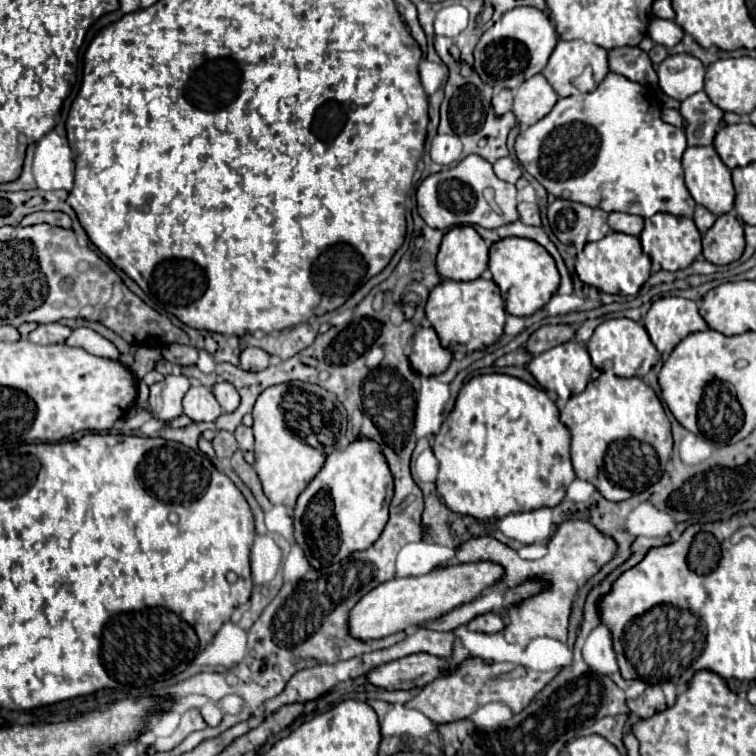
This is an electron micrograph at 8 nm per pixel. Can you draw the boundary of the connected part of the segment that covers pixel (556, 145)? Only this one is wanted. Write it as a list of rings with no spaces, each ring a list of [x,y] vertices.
[[[609,72],[593,92],[559,98],[545,118],[521,130],[515,140],[515,154],[521,166],[535,176],[549,194],[605,212],[627,212],[643,218],[657,212],[673,216],[693,214],[697,204],[683,182],[681,166],[685,148],[685,132],[661,120],[661,104],[655,92],[615,72]]]

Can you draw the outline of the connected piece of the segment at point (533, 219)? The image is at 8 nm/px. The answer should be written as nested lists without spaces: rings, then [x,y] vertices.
[[[519,202],[517,206],[519,210],[519,216],[521,216],[521,222],[523,224],[529,224],[529,226],[541,226],[541,218],[539,218],[539,208],[537,204],[529,204],[529,202]]]

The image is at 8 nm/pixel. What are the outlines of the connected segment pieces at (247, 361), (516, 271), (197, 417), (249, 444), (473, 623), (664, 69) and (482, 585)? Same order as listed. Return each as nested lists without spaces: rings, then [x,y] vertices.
[[[245,348],[241,352],[241,368],[243,370],[265,370],[265,366],[269,366],[269,354],[265,354],[265,350],[261,348]]]
[[[503,238],[489,250],[489,270],[493,282],[501,288],[505,310],[513,316],[531,316],[541,310],[559,288],[559,272],[551,254],[537,242],[527,238]]]
[[[189,378],[191,388],[183,396],[183,412],[193,422],[215,422],[221,416],[221,406],[213,398],[212,386],[205,387],[199,378]]]
[[[241,424],[241,426],[235,430],[235,438],[237,438],[237,444],[239,444],[239,448],[241,448],[243,452],[253,448],[253,432],[251,432],[249,426],[243,426],[243,424]]]
[[[487,612],[481,616],[475,616],[473,620],[469,620],[465,624],[469,630],[473,632],[485,632],[485,634],[495,634],[501,632],[501,626],[505,626],[505,622],[501,622],[501,616],[495,612]]]
[[[673,54],[659,64],[659,88],[675,98],[685,100],[689,94],[703,90],[705,66],[691,54]]]
[[[471,562],[457,564],[447,568],[431,570],[429,574],[415,578],[393,578],[381,586],[367,592],[349,612],[347,626],[349,634],[357,640],[375,640],[385,638],[395,632],[401,632],[409,626],[427,622],[429,618],[439,618],[441,614],[475,600],[483,590],[493,586],[501,578],[501,566],[493,562]]]

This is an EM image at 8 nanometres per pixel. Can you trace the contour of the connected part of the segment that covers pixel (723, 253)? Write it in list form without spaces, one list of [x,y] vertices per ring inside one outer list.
[[[721,214],[703,236],[703,256],[719,266],[741,258],[745,250],[743,224],[731,214]]]

